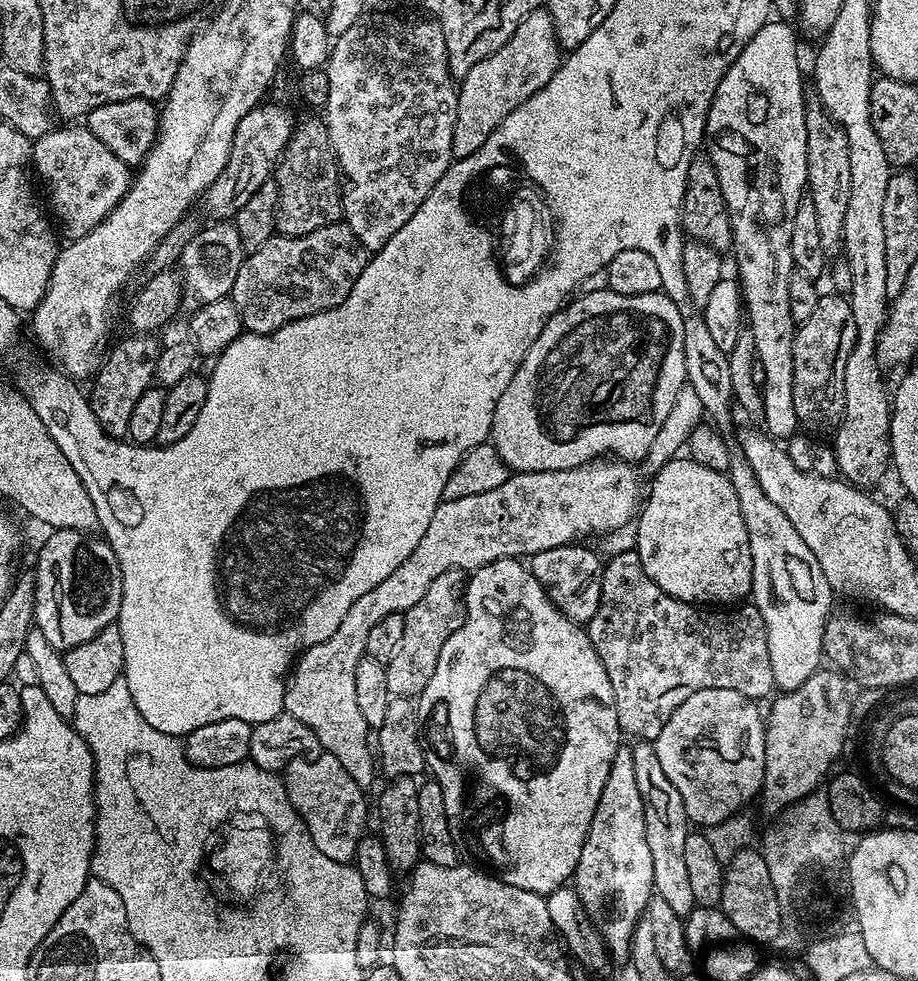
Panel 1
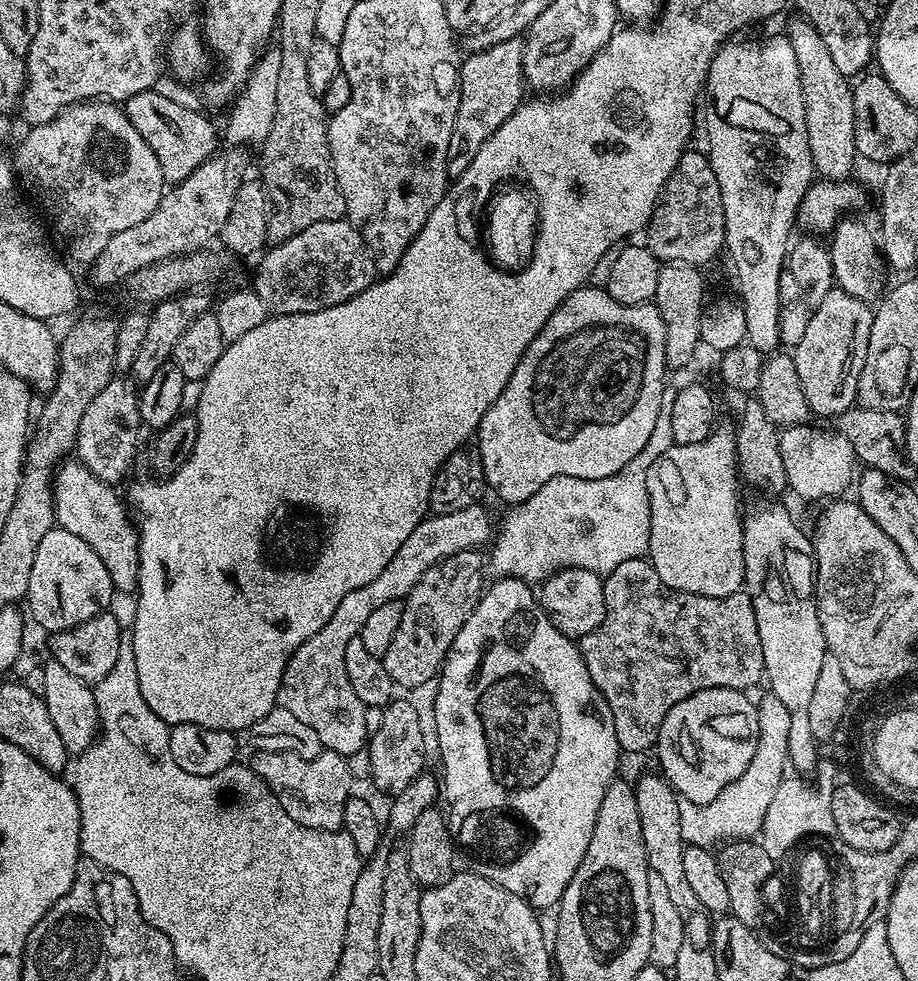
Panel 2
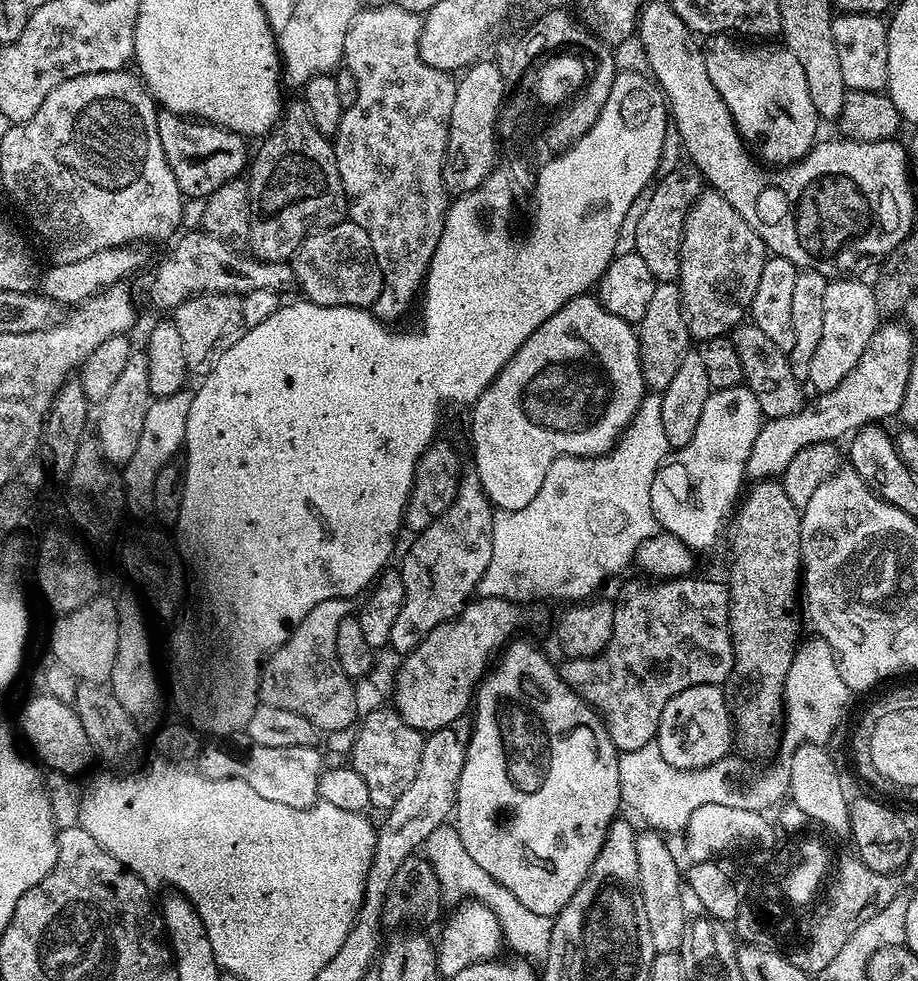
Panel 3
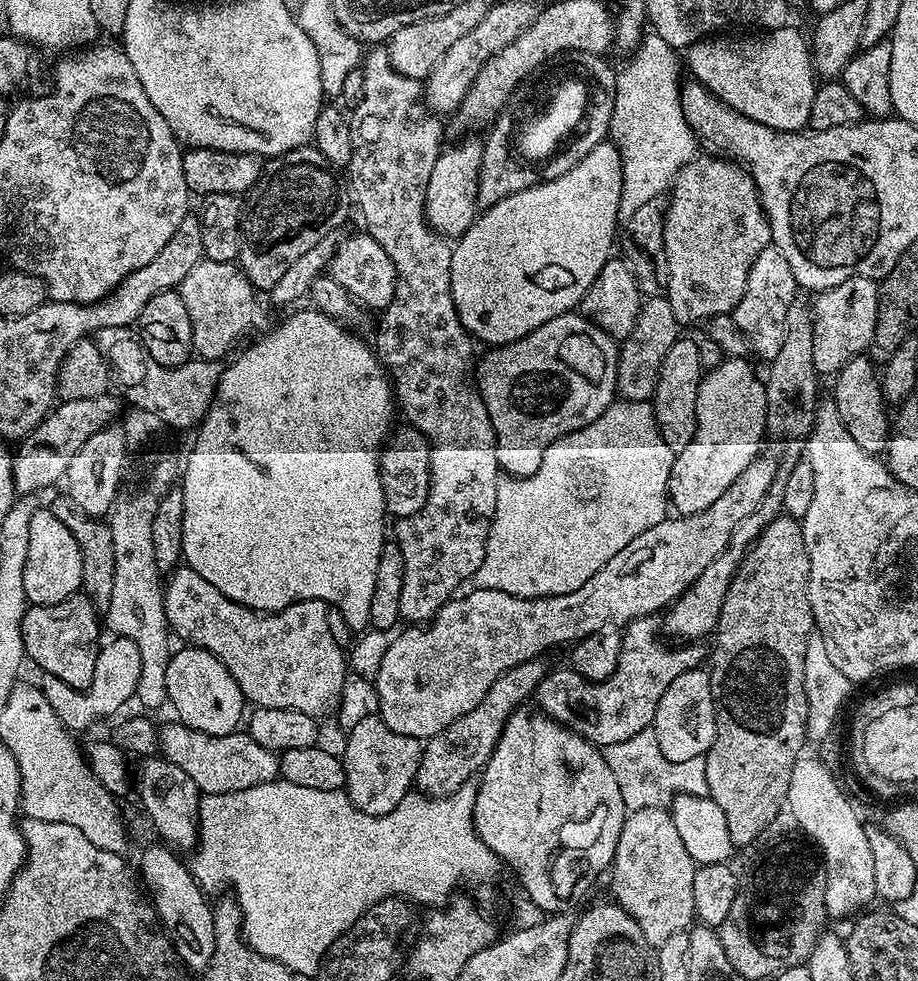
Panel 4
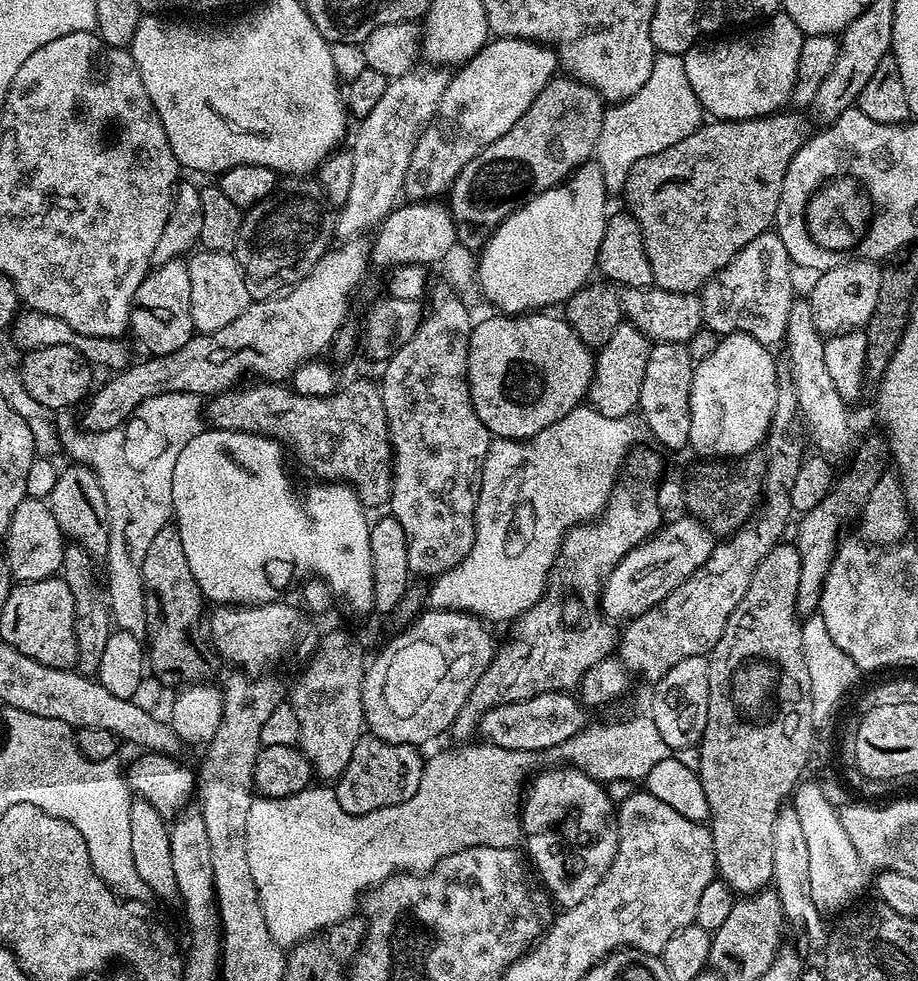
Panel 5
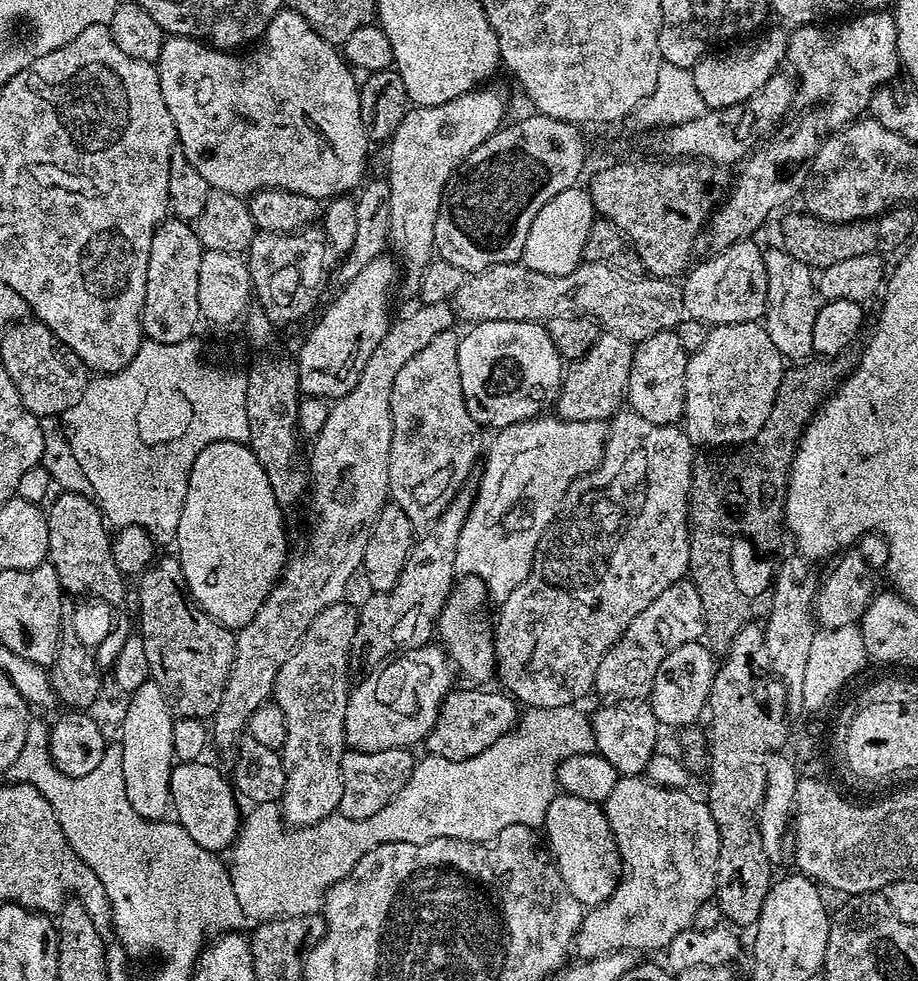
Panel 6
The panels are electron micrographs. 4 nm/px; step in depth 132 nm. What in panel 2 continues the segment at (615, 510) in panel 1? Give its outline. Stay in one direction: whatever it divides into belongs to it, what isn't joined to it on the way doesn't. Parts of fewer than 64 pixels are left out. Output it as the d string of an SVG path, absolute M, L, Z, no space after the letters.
M477 502L466 506L462 510L454 510L454 514L429 514L418 526L414 526L414 534L402 542L398 554L390 558L390 563L384 567L382 574L366 586L358 586L358 590L350 590L342 602L338 602L338 610L314 634L314 638L306 638L298 650L288 659L286 670L282 674L280 689L276 695L276 703L281 708L290 710L290 714L297 716L305 726L310 726L314 734L324 744L329 752L336 752L339 756L352 758L356 751L365 747L370 735L368 724L369 709L354 694L354 686L350 686L350 678L346 678L346 646L351 640L357 639L366 618L370 613L378 610L382 602L403 600L414 590L418 578L440 560L445 560L458 552L480 550L493 539L494 520L488 517L483 503Z

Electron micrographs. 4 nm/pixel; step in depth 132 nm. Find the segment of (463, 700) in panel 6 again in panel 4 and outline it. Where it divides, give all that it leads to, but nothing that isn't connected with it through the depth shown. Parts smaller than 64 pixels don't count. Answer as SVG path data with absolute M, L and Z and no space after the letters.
M643 616L630 622L620 637L618 666L608 680L587 680L570 666L553 672L551 669L535 690L535 707L601 749L626 742L626 738L653 727L658 702L662 702L662 694L666 694L670 682L678 674L686 674L686 670L701 667L706 660L705 649L703 652L699 643L667 648L660 636L662 624L656 616Z

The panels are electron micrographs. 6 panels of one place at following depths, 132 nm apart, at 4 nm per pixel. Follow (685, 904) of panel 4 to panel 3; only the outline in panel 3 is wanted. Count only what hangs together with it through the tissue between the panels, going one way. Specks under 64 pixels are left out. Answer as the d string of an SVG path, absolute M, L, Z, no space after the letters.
M656 830L641 831L636 838L636 853L638 854L638 874L642 886L642 902L646 906L646 919L650 922L650 934L654 938L657 952L679 952L680 943L686 927L686 909L682 906L682 868L676 865L672 852L663 835Z

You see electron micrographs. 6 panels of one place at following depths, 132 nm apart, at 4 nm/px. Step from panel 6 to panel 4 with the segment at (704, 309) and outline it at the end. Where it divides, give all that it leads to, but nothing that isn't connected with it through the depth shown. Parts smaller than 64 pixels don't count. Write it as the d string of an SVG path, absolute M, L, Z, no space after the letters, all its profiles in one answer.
M774 246L766 247L754 262L750 270L750 278L746 282L746 294L738 302L738 306L730 315L748 341L748 347L764 359L771 362L778 358L778 349L782 347L784 327L786 326L786 309L790 302L798 298L798 285L794 278L794 270L790 270L790 262L782 258L782 254Z

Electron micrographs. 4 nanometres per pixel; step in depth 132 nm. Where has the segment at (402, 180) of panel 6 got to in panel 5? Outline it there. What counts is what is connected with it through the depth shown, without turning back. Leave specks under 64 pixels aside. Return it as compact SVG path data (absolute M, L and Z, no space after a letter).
M513 36L489 39L478 54L471 60L459 65L457 76L453 75L448 88L442 94L442 102L438 102L438 110L432 120L424 127L424 132L414 146L414 154L410 154L410 164L406 166L403 195L412 202L436 200L443 197L458 178L462 166L473 160L490 142L498 142L526 110L538 98L541 90L557 75L558 57L555 48L535 40L515 40Z

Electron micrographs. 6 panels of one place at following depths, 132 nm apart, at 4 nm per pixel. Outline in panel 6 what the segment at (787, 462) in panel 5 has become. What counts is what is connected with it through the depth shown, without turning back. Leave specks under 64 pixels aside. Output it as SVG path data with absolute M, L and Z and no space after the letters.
M685 578L674 586L662 590L630 626L606 650L602 662L598 662L595 695L608 696L609 701L644 700L651 697L654 678L658 674L658 666L662 666L662 658L683 644L695 644L704 634L704 611L702 598L692 584Z

